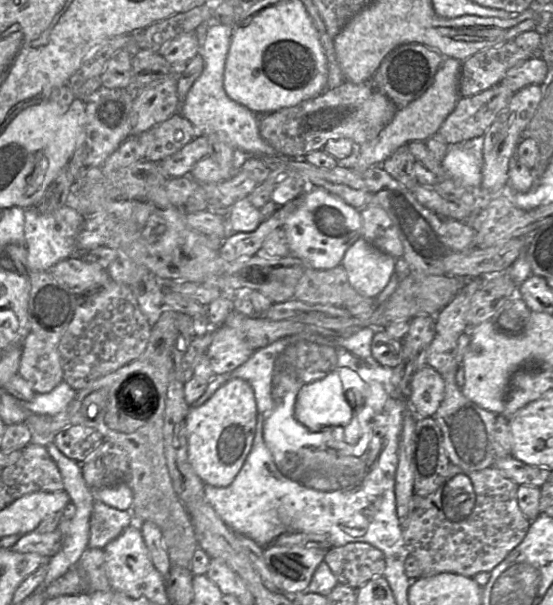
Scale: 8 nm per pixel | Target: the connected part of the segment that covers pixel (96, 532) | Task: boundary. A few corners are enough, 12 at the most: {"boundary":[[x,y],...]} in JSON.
{"boundary":[[94,499],[89,548],[104,548],[138,523],[131,510]]}

